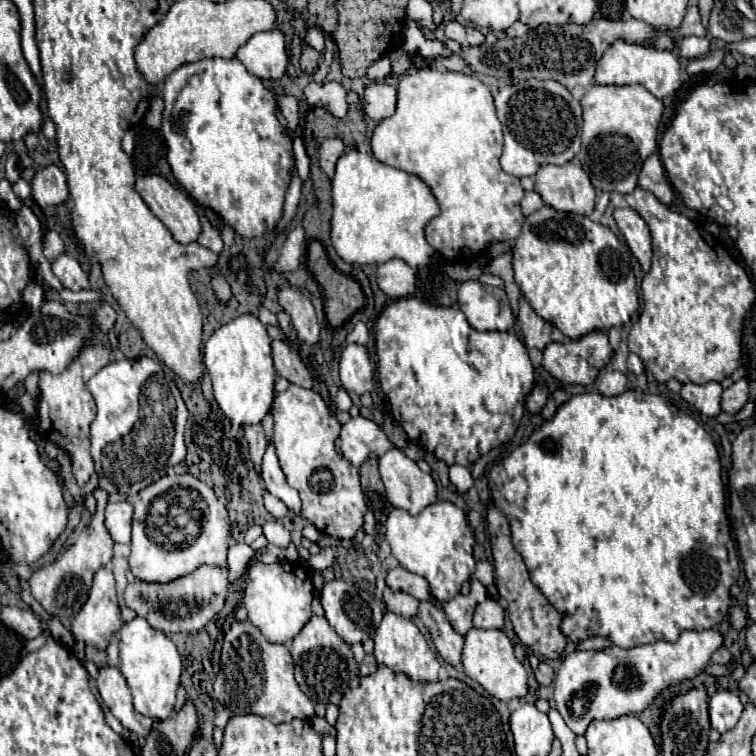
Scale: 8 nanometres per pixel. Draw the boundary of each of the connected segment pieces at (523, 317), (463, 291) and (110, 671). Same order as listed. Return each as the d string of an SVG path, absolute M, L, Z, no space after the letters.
M525 297L519 299L519 313L517 313L517 323L521 327L523 333L523 341L527 349L539 349L543 351L547 347L547 343L551 343L551 331L553 325L543 321L533 307L529 305L529 301Z
M463 281L459 285L459 307L477 331L507 331L513 327L513 313L503 289Z
M103 665L103 667L99 667L99 675L95 681L97 681L97 691L99 691L103 703L121 721L121 725L125 729L137 733L139 737L145 737L151 731L153 719L143 717L141 713L137 713L133 709L131 691L129 691L129 685L127 685L125 677L121 675L121 671L117 667Z

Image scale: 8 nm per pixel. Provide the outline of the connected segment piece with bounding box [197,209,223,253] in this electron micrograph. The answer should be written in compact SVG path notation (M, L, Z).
M199 209L199 217L201 217L201 221L203 221L203 233L201 233L201 237L197 239L197 243L203 245L203 247L207 247L207 249L211 249L211 251L215 251L215 253L221 253L223 241L221 241L221 237L219 237L219 231L217 231L215 227L211 227L211 223L207 221L207 217L203 215L201 209Z

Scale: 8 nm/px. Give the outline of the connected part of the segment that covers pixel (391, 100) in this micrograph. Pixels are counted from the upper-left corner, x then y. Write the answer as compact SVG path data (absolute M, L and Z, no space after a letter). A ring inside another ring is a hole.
M371 83L365 89L363 109L367 117L371 117L375 123L391 117L395 113L395 87L387 83Z

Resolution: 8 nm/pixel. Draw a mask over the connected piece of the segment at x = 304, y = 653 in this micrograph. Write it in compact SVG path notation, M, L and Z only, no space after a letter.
M313 615L305 627L299 631L295 639L287 643L297 671L303 675L307 685L317 693L317 699L321 703L339 703L345 689L353 689L361 681L359 665L351 653L351 647L333 633L331 625L321 615Z

